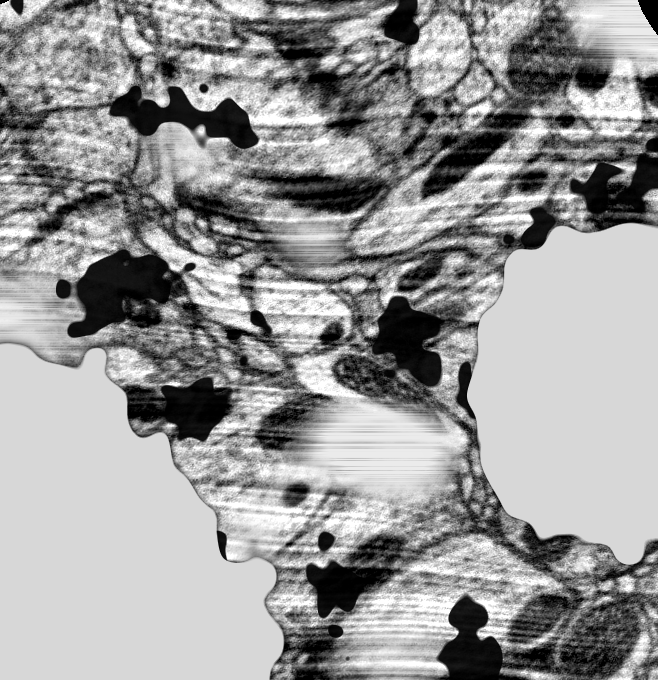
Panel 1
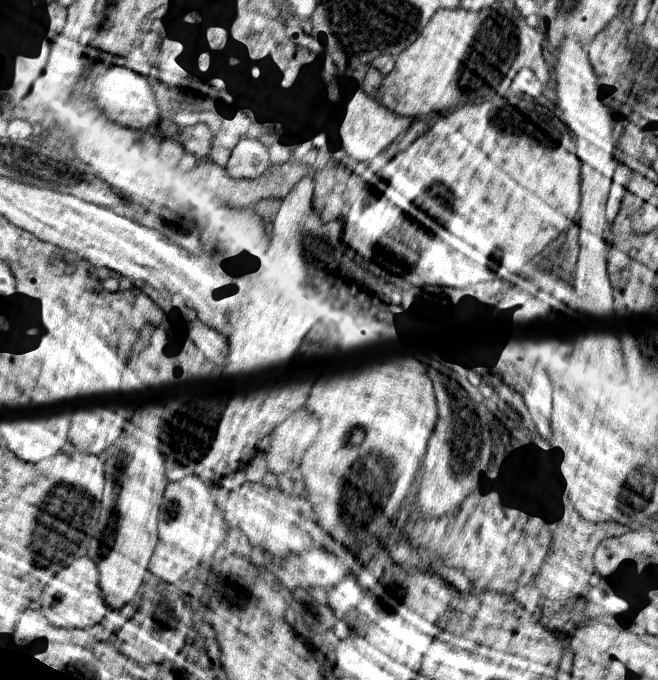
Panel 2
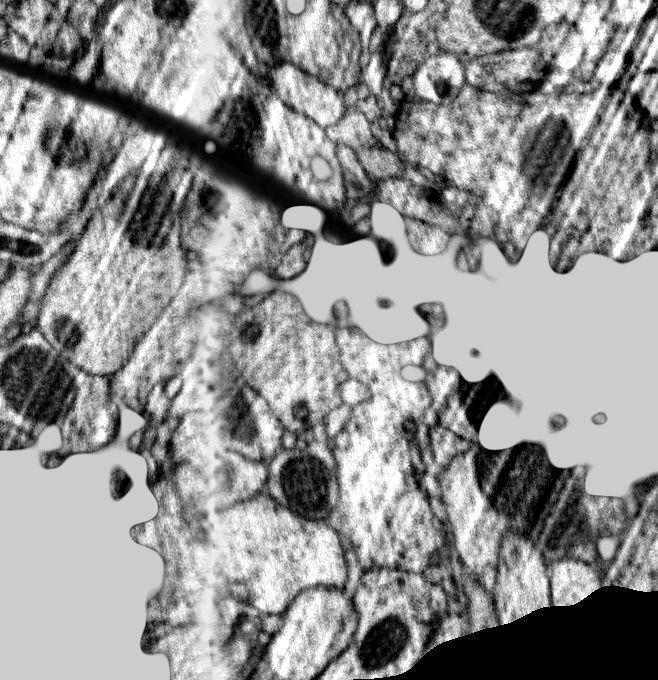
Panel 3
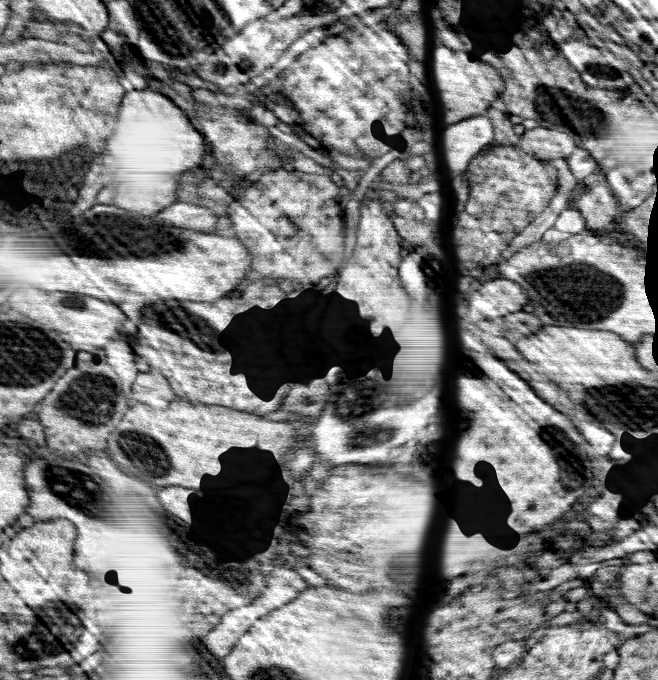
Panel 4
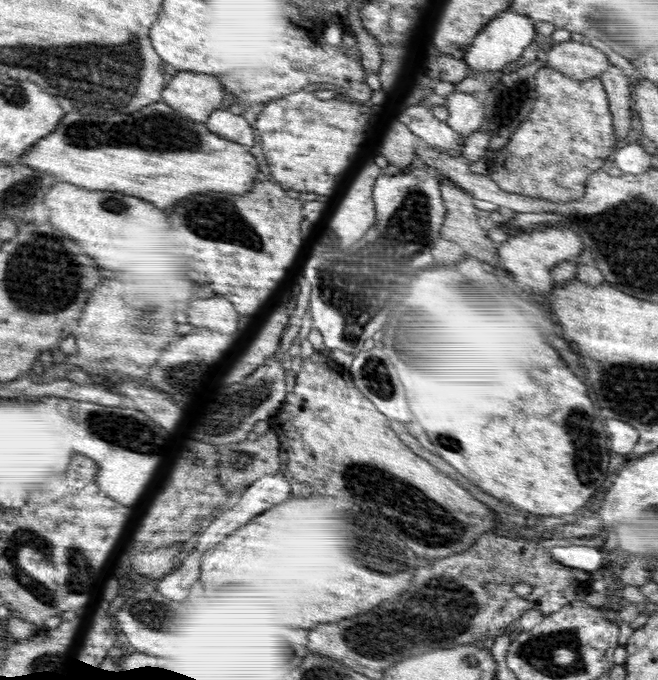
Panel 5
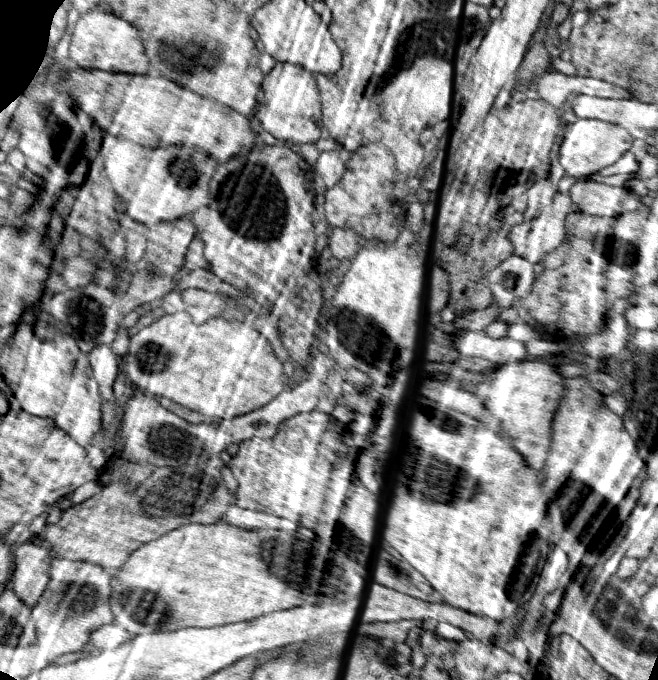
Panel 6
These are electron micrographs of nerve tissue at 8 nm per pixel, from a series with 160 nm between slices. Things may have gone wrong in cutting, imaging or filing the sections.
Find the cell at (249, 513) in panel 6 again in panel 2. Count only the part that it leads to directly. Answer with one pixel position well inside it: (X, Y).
(538, 403)

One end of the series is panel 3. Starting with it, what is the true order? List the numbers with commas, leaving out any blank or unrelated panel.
3, 6, 2, 5, 4, 1

